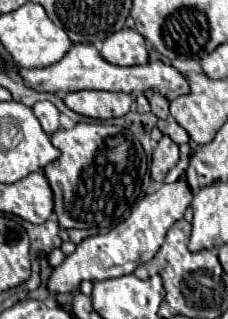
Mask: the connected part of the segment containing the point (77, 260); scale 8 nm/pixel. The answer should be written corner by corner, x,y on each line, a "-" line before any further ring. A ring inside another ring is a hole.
178,179
172,185
162,185
158,191
146,195
132,209
130,217
118,223
110,233
86,237
80,245
76,245
76,251
66,255
66,259
58,267
54,267
46,283
48,291
54,295
74,293
82,281
104,281
134,273
134,269
140,263
146,263
156,255
156,251
164,241
166,231
172,227
172,223
182,219
190,201
192,201
192,191
184,179

